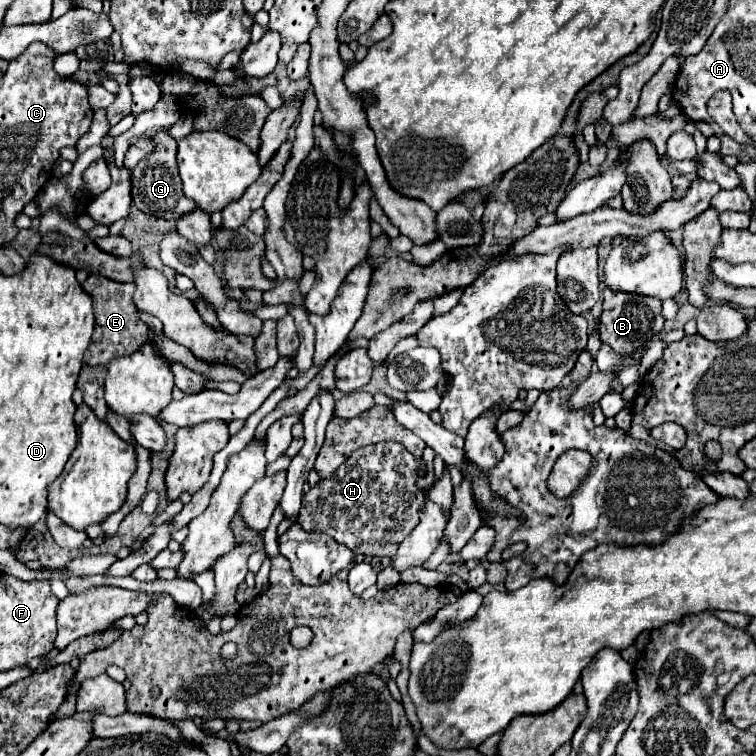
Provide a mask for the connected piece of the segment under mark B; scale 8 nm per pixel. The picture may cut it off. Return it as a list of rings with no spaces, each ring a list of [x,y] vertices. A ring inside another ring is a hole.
[[[609,288],[603,290],[603,314],[599,336],[601,342],[611,346],[617,354],[631,354],[651,338],[655,338],[663,330],[663,316],[661,316],[661,302],[657,298],[637,296],[637,294],[623,294],[613,292]]]

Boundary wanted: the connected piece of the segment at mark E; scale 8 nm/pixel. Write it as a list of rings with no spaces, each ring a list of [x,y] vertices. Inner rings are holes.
[[[91,274],[81,284],[81,288],[91,296],[93,310],[95,310],[95,332],[93,332],[93,338],[91,338],[91,346],[89,346],[87,354],[85,354],[87,364],[91,364],[91,366],[97,366],[97,364],[107,366],[111,362],[111,358],[129,356],[143,342],[147,342],[149,326],[139,320],[139,310],[133,304],[135,284],[131,284],[131,282],[121,284],[121,282],[113,282],[113,280]]]

